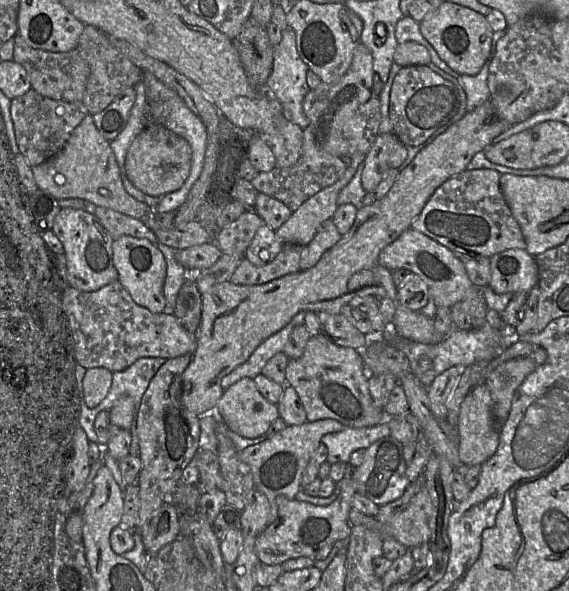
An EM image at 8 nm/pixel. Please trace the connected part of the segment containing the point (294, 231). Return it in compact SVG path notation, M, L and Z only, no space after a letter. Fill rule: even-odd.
M353 154L351 158L351 165L338 181L306 200L286 222L275 230L281 242L305 246L314 238L319 226L333 217L338 208L338 194L351 181L357 166L364 163L366 155Z

